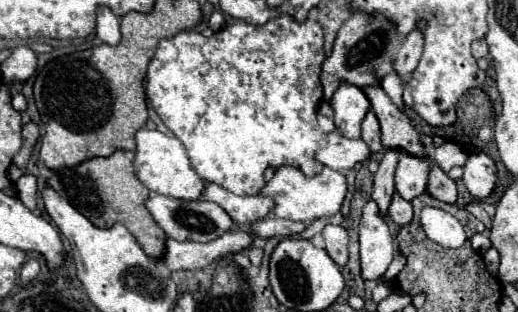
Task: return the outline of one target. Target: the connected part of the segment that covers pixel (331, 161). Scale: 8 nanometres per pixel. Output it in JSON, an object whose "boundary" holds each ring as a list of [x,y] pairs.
{"boundary":[[[328,133],[316,153],[316,159],[330,169],[344,171],[370,159],[370,149],[362,139],[348,139],[340,133]]]}

